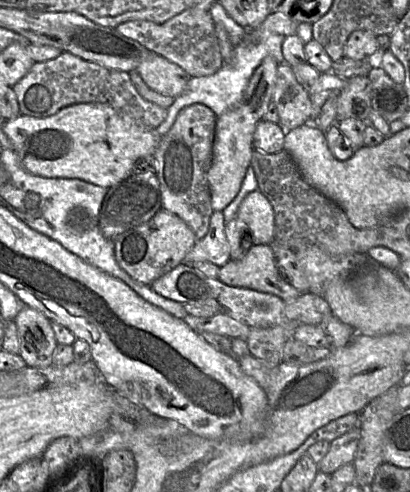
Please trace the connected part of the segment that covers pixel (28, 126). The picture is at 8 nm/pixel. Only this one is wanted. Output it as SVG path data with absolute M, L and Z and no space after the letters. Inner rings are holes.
M101 103L73 104L45 118L21 114L13 120L7 120L1 128L10 140L21 165L29 173L46 178L80 179L107 188L134 173L138 159L154 155L162 138L156 129L148 128Z

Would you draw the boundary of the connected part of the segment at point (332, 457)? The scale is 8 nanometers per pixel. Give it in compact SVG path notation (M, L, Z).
M354 428L333 440L327 454L317 465L318 471L332 474L340 467L351 464L354 460L360 438L360 428Z

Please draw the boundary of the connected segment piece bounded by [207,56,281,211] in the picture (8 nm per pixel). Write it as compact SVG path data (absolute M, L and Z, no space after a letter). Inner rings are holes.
M267 56L254 71L241 102L216 118L212 161L207 174L213 211L222 211L238 194L248 167L251 165L253 152L253 134L262 120L277 81L279 63L272 56Z

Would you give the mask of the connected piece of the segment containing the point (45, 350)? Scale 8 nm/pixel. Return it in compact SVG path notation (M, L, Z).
M25 307L15 318L19 338L19 355L27 367L47 368L53 365L57 341L49 320L42 312Z

